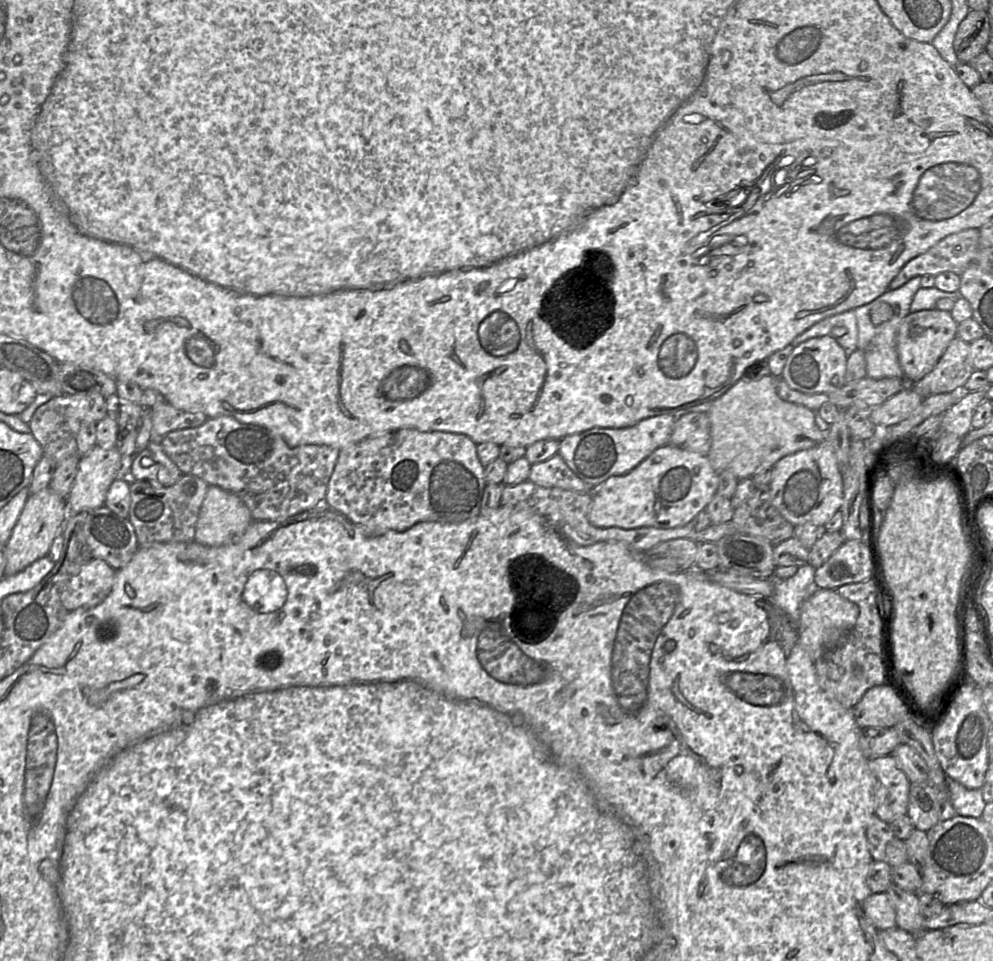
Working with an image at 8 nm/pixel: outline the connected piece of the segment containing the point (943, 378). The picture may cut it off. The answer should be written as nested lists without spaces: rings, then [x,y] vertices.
[[[957,336],[950,342],[934,369],[913,384],[913,390],[923,398],[952,392],[963,387],[975,370],[970,343]]]

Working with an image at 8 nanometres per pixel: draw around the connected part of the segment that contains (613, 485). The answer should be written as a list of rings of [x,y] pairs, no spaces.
[[[666,444],[657,448],[630,472],[612,476],[592,491],[588,519],[592,525],[601,528],[683,527],[706,508],[716,494],[718,484],[719,473],[713,469],[707,456]]]

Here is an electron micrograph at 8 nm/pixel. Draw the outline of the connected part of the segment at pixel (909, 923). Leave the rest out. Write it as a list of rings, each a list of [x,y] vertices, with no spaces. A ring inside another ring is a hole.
[[[894,883],[890,885],[886,893],[896,912],[897,927],[913,935],[925,931],[923,929],[924,917],[919,909],[919,893],[907,892]]]

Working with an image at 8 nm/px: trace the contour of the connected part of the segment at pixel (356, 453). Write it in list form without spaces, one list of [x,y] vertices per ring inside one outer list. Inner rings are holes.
[[[399,429],[370,437],[339,450],[323,504],[359,526],[367,536],[403,531],[420,522],[460,523],[472,519],[481,510],[487,484],[485,467],[478,458],[476,446],[464,434],[441,431]]]

